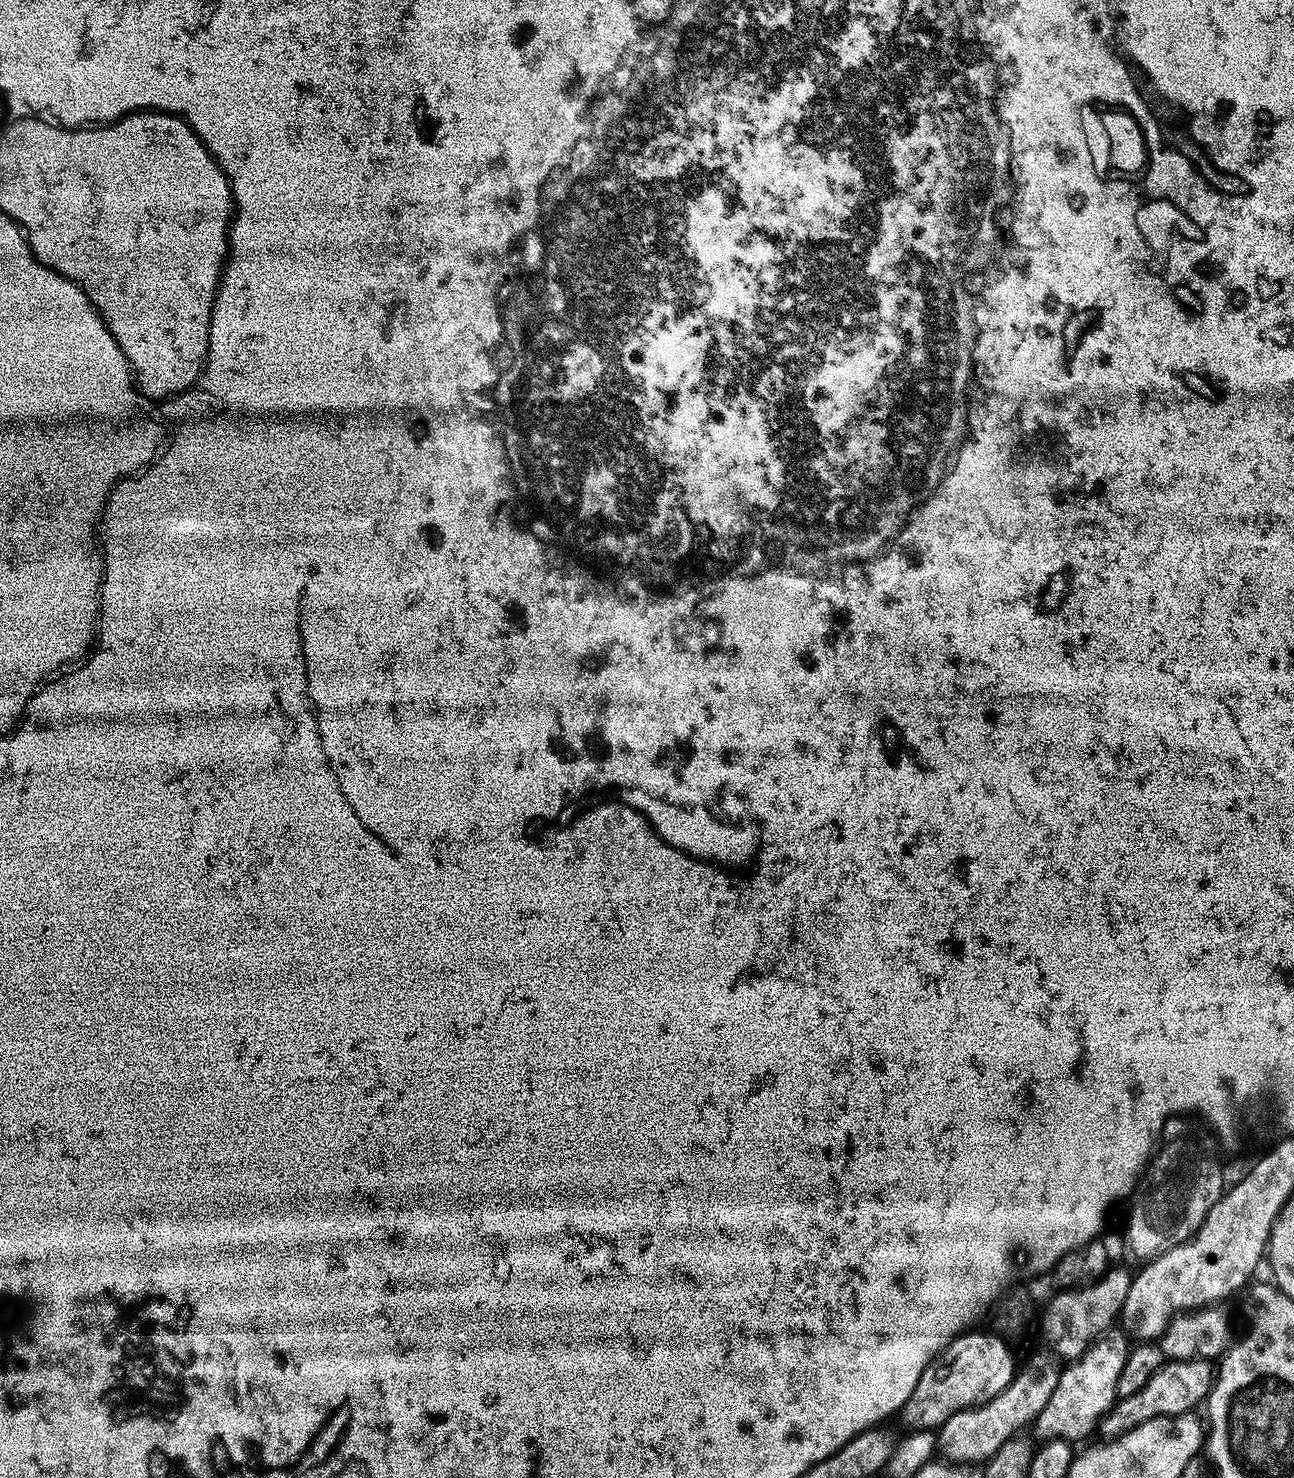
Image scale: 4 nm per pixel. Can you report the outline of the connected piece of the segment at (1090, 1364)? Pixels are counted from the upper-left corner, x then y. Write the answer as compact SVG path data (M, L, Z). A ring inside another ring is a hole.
M1109 1330L1099 1336L1093 1344L1076 1360L1071 1361L1061 1371L1058 1386L1054 1386L1054 1394L1050 1394L1050 1402L1036 1415L1034 1429L1040 1438L1053 1438L1077 1442L1088 1431L1095 1429L1100 1417L1109 1412L1118 1397L1118 1374L1122 1374L1122 1366L1126 1366L1126 1358L1130 1351L1129 1337L1123 1331Z

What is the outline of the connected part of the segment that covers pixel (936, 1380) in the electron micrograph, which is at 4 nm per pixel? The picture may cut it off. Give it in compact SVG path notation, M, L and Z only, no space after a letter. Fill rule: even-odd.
M969 1330L948 1343L933 1360L928 1363L926 1370L922 1370L922 1378L918 1378L918 1386L914 1386L914 1394L905 1402L902 1409L902 1417L912 1430L938 1430L954 1414L958 1414L967 1408L973 1408L978 1404L984 1404L990 1398L1002 1394L1006 1386L1016 1376L1018 1360L1012 1357L1012 1348L1007 1339L997 1335L992 1330L976 1332Z

